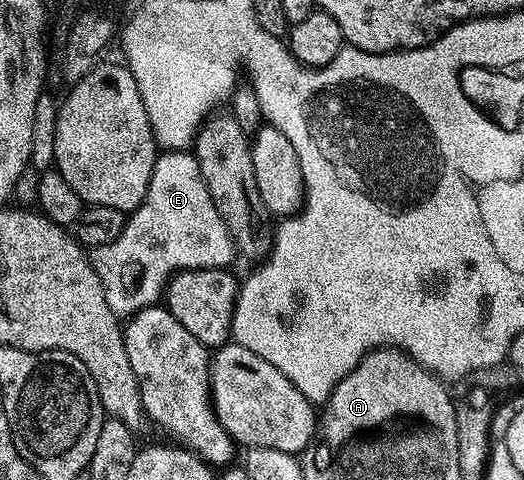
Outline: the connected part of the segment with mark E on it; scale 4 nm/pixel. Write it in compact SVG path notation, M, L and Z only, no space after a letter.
M190 151L159 152L152 167L148 191L140 207L127 216L120 239L89 254L96 275L100 275L104 299L108 299L108 307L112 307L112 311L120 319L129 319L148 306L159 304L175 273L182 273L185 269L225 269L231 264L229 261L233 257L236 257L234 241L230 238L220 211L216 211L216 203L212 203L212 195L208 195L208 187L200 175L198 160Z

